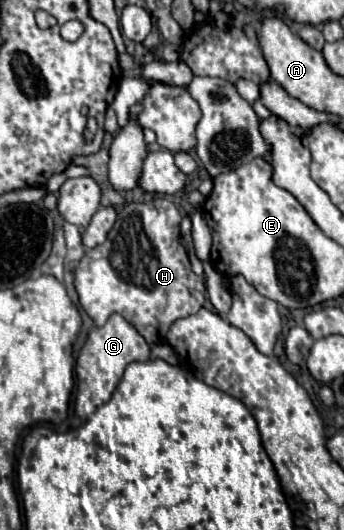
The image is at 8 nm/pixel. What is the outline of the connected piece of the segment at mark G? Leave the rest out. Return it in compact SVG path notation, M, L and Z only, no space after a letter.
M115 313L109 317L109 321L103 327L93 327L89 331L83 349L77 355L77 365L75 365L75 373L77 373L75 413L81 417L81 421L86 422L89 414L111 399L111 393L115 391L129 363L147 361L147 359L149 359L147 341L121 315Z

